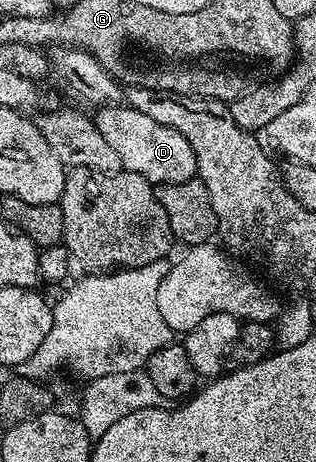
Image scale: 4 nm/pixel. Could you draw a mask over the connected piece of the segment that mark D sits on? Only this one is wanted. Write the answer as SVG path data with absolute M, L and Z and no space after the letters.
M124 103L111 104L100 109L95 116L99 134L119 154L119 162L126 172L139 174L150 184L174 184L187 182L197 176L195 152L191 150L191 142L179 134L171 126L163 126L155 122L155 118L147 118L137 108L130 108Z

